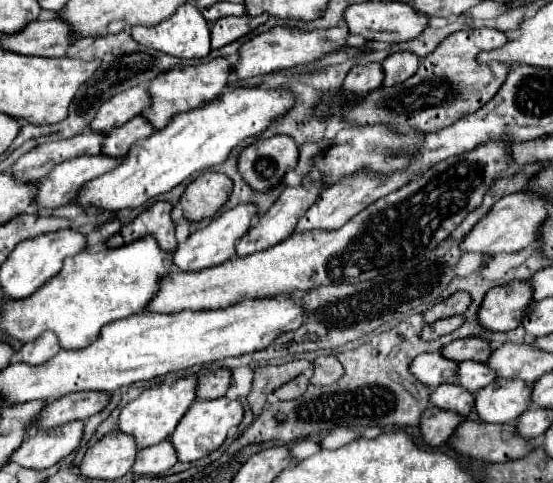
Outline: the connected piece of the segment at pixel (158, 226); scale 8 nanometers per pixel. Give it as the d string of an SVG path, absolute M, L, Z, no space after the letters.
M158 201L150 209L142 211L132 223L124 225L120 233L116 233L106 247L122 247L126 243L132 243L140 237L154 235L156 241L164 251L174 251L176 237L174 237L174 223L172 223L172 205L168 201Z

